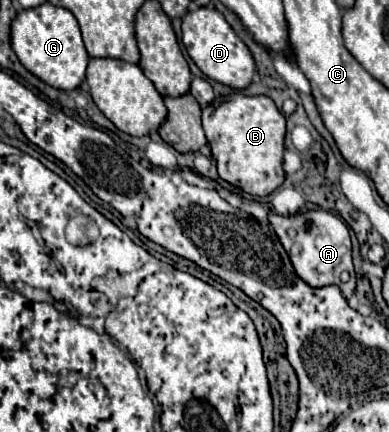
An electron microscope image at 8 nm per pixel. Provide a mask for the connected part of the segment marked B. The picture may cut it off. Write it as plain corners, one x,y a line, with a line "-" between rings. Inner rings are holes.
236,93
220,105
208,105
202,109
202,129
206,133
212,157
216,159
218,175
224,181
258,197
270,195
282,185
286,121
270,97
244,97
242,93

